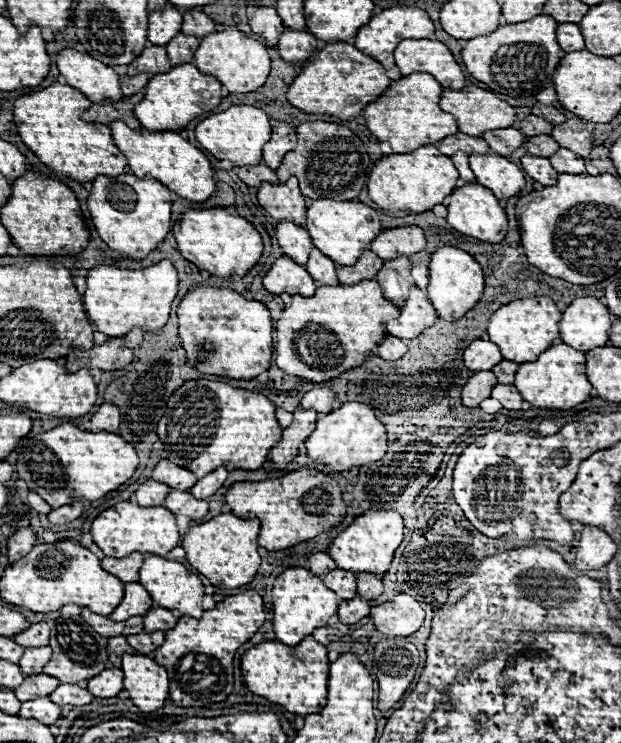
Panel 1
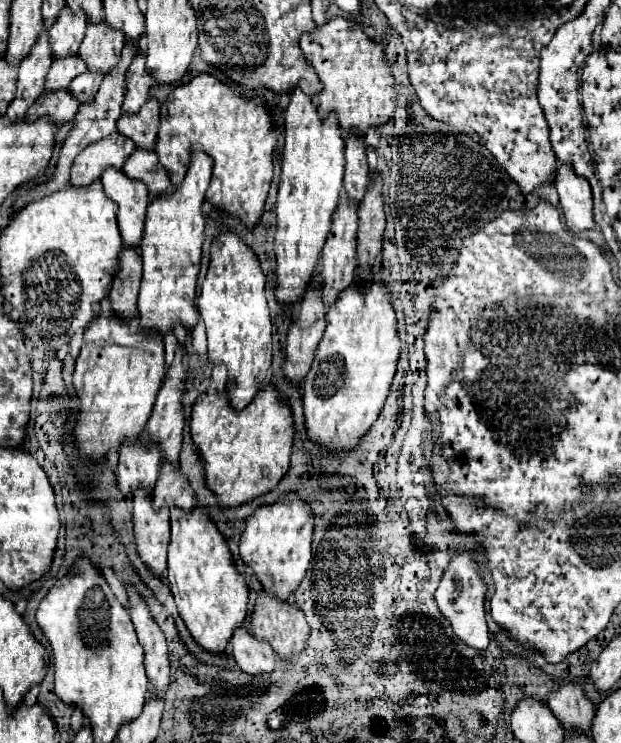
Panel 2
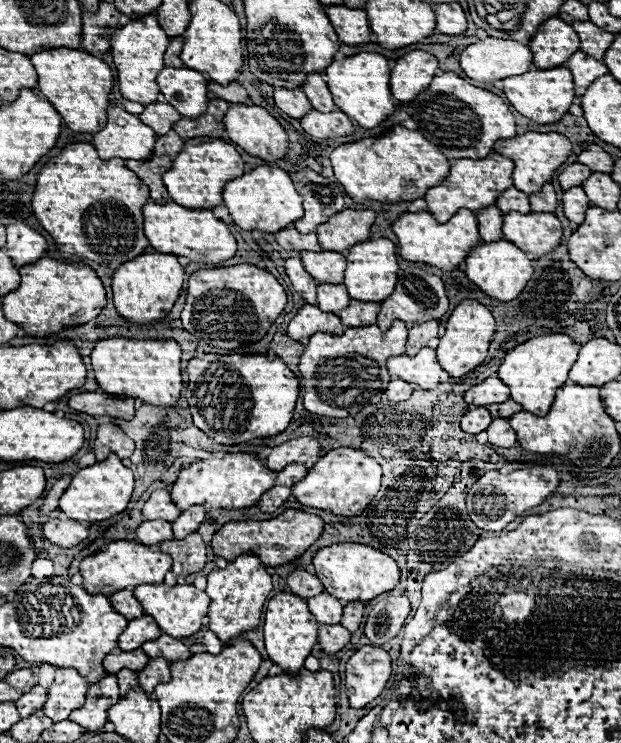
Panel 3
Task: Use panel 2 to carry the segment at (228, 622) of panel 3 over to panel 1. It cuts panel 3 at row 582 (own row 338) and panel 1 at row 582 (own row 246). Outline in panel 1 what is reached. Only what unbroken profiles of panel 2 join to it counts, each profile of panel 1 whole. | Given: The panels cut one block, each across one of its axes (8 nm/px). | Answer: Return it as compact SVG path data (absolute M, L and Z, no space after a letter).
M220 514L208 522L192 526L182 538L186 560L218 588L240 588L254 580L262 558L258 556L258 520L242 520L232 514Z

